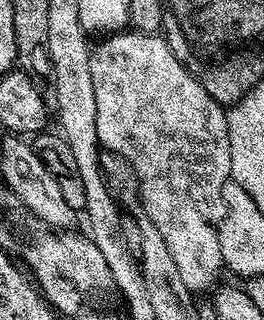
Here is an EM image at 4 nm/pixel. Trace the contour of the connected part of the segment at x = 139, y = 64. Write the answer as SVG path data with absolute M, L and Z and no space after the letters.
M121 31L113 32L99 40L92 48L89 57L91 66L93 92L96 96L96 125L99 144L111 154L125 160L133 169L138 190L138 199L144 207L143 214L156 225L157 232L160 233L164 241L167 242L168 249L172 252L176 269L179 270L180 279L186 288L192 293L211 290L212 283L217 279L218 273L223 270L222 254L220 253L218 226L226 213L226 206L223 201L223 187L229 182L231 173L231 147L228 141L227 121L229 116L223 107L208 94L197 76L189 69L189 66L176 57L167 41L160 37L161 34L155 32L135 32Z

